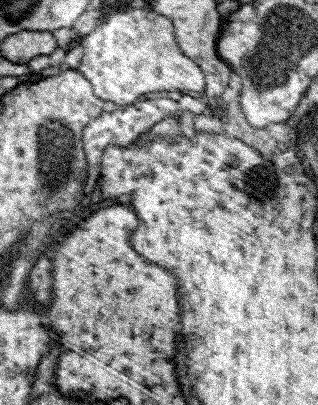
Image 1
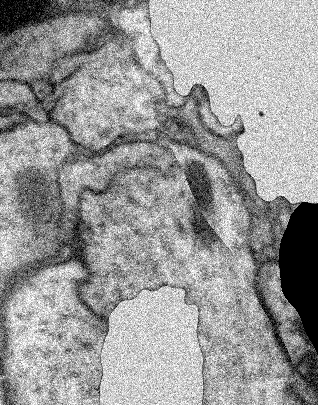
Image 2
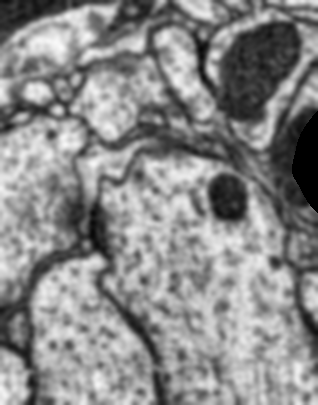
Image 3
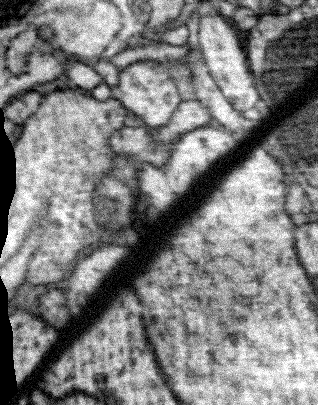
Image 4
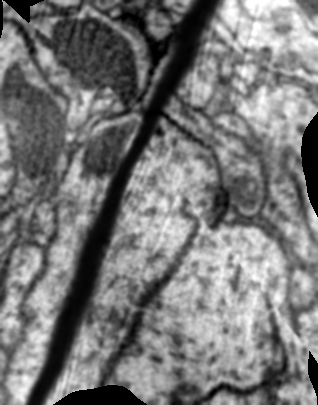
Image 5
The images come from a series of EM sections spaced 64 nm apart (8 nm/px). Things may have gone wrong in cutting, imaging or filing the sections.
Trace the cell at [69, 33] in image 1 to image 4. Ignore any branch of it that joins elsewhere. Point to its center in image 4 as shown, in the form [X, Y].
[107, 71]

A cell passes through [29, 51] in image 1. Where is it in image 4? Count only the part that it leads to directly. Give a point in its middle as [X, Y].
[85, 77]

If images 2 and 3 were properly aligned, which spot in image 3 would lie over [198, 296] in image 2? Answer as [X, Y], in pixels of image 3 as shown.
[224, 282]

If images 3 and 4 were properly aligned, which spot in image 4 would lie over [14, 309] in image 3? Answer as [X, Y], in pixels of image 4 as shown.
[53, 290]

